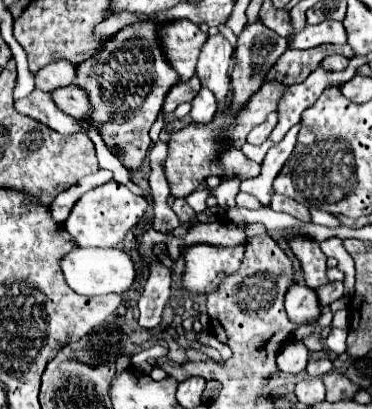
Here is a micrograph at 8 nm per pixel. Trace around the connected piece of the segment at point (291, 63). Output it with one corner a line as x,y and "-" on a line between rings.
318,45
318,49
286,49
284,55
276,61
276,65
270,69
266,81
280,81
284,85
294,85
304,81
326,55
344,55
354,57
350,45

